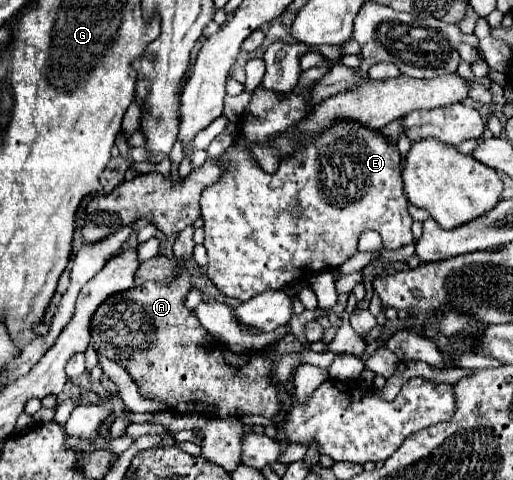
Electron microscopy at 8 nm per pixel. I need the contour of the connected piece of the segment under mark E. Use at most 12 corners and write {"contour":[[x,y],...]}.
{"contour":[[258,86],[200,200],[208,278],[242,302],[414,242],[398,148],[330,126],[262,174],[238,142],[306,118]]}

